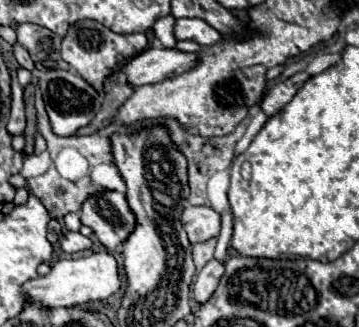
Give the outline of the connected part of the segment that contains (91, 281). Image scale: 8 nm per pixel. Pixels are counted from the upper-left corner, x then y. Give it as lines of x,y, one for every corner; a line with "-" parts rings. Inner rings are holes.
97,252
87,258
57,260
51,266
49,274
39,276
35,280
27,280
27,284
23,284
23,294
27,296
29,304
39,304
45,308
59,308
59,306
71,308
91,300
105,300
111,294
115,294
119,288
121,288
121,280
119,280
115,258
109,252

